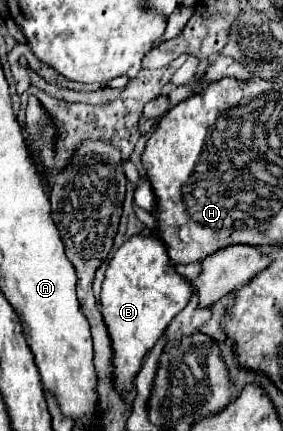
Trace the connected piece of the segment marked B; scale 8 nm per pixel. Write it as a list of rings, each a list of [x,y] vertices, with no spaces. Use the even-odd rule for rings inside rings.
[[[135,235],[117,249],[105,273],[99,297],[99,311],[105,319],[107,333],[113,345],[115,387],[121,395],[133,389],[135,377],[143,367],[143,357],[159,341],[171,319],[181,309],[185,309],[191,293],[193,289],[189,281],[175,273],[165,245],[155,235]]]

